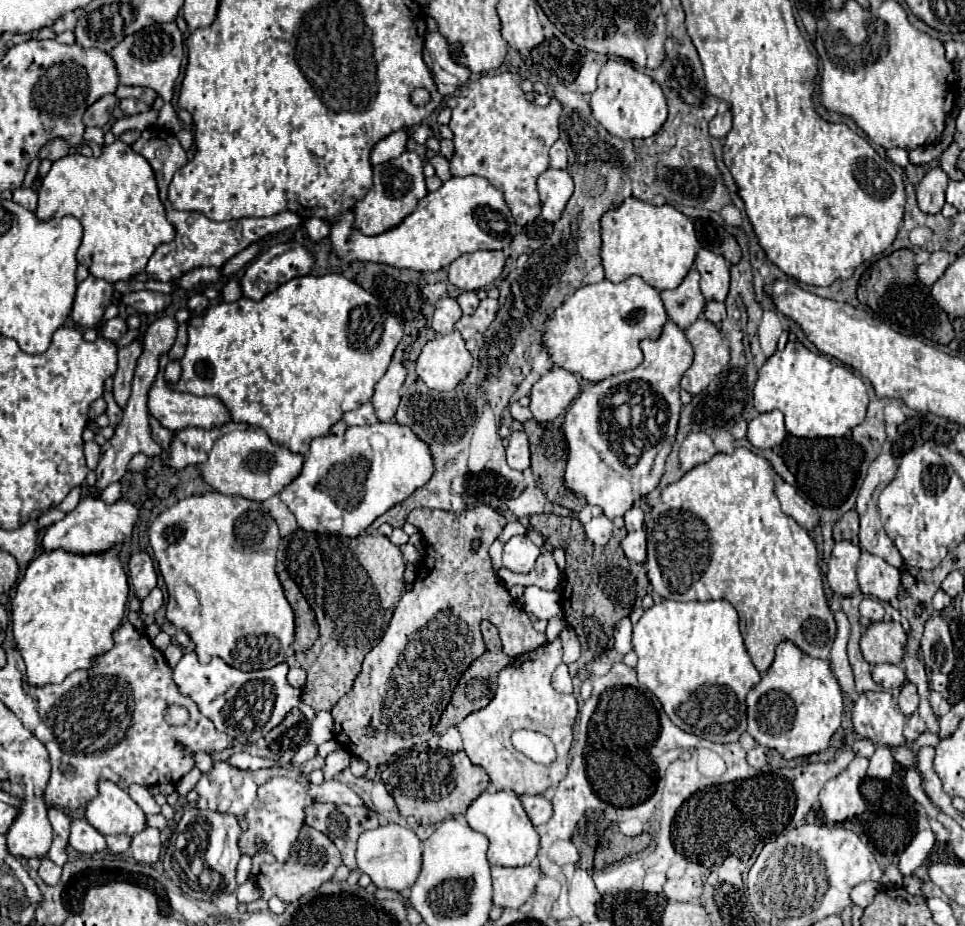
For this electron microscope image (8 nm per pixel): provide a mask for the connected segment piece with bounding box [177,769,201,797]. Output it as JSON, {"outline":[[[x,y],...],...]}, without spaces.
{"outline":[[[191,769],[191,771],[177,783],[177,793],[179,793],[179,797],[185,797],[185,795],[195,787],[195,783],[197,783],[199,777],[201,777],[201,771],[199,771],[199,769]]]}

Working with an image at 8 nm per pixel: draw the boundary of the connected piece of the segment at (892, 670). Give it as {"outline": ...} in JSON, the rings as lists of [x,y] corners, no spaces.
{"outline":[[[881,663],[881,665],[875,665],[871,673],[873,673],[873,679],[885,689],[897,689],[897,687],[903,687],[905,683],[905,671],[901,665]]]}

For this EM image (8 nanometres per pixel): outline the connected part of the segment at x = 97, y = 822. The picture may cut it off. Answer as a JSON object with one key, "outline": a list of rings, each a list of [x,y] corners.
{"outline":[[[99,781],[97,791],[97,797],[85,807],[85,819],[101,835],[135,835],[145,829],[145,813],[127,795],[127,791],[111,781]]]}

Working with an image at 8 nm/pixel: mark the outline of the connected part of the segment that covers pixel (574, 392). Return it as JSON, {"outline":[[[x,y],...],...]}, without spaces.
{"outline":[[[553,367],[547,375],[539,376],[541,379],[531,389],[529,409],[539,423],[545,423],[559,417],[579,395],[581,387],[577,377],[561,367]]]}

